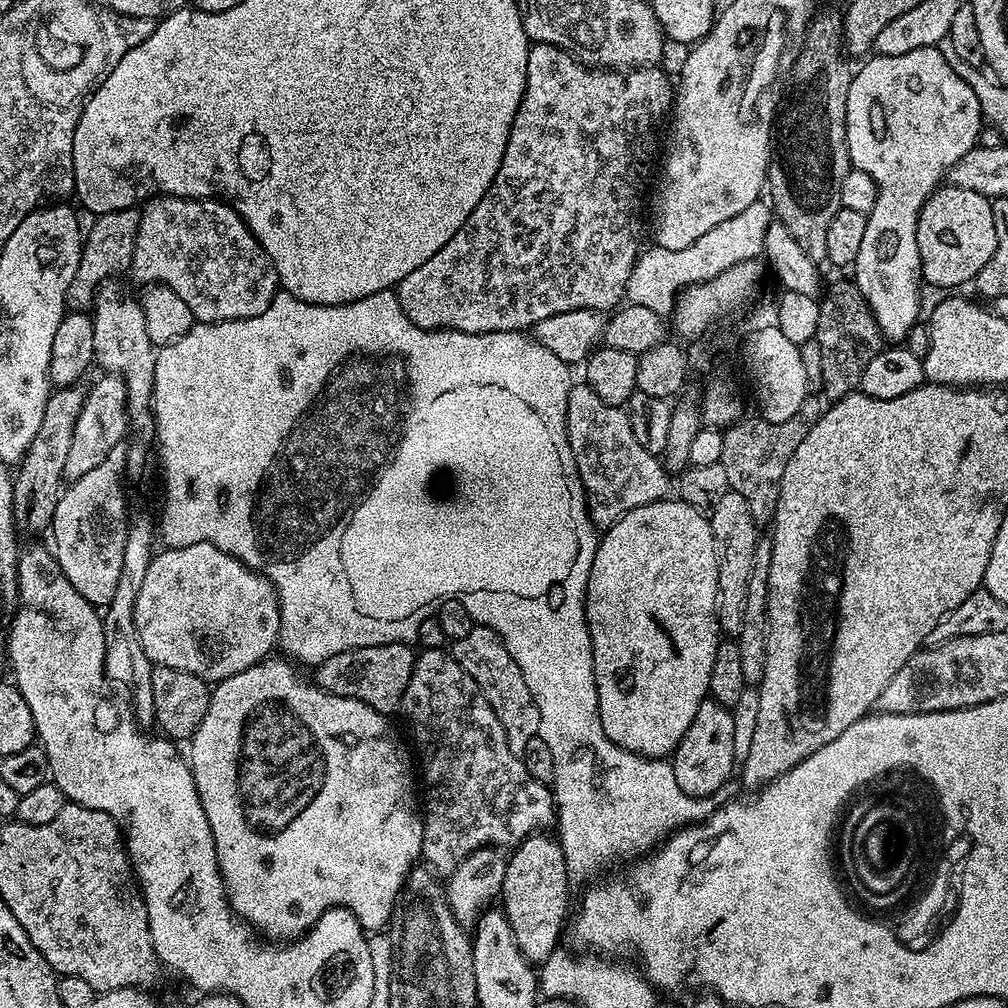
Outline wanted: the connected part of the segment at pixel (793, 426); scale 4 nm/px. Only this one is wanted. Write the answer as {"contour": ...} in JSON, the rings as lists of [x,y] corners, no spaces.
{"contour":[[[809,394],[799,410],[790,418],[786,418],[786,422],[772,424],[759,418],[753,419],[754,421],[741,418],[729,428],[723,429],[722,458],[719,464],[722,470],[726,470],[729,489],[746,498],[750,514],[757,526],[771,525],[776,519],[782,474],[786,474],[786,466],[790,458],[794,458],[794,450],[798,450],[802,438],[810,434],[810,426],[818,422],[821,411],[821,397]]]}

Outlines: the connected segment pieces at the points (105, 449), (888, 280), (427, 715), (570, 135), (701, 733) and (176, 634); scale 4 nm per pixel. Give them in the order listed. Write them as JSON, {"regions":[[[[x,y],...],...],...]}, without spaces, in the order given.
{"regions":[[[[104,374],[101,377],[92,389],[90,387],[87,389],[82,414],[78,414],[78,423],[74,426],[74,438],[70,441],[70,454],[66,457],[64,471],[69,481],[82,478],[82,474],[90,474],[94,466],[102,466],[110,450],[121,447],[130,432],[128,399],[123,379],[116,374]]],[[[919,48],[918,50],[910,50],[910,54],[894,54],[893,56],[873,55],[871,58],[865,59],[861,68],[855,69],[852,81],[850,82],[850,90],[846,98],[846,138],[848,139],[848,159],[852,168],[862,170],[866,174],[870,174],[870,178],[876,184],[876,208],[893,208],[896,212],[905,212],[908,220],[875,220],[869,218],[866,222],[866,231],[862,233],[862,247],[858,250],[858,258],[854,265],[856,277],[854,283],[856,289],[863,294],[864,300],[868,303],[868,308],[874,316],[874,322],[880,327],[880,333],[884,335],[885,341],[888,342],[904,342],[907,341],[908,335],[918,321],[920,316],[920,284],[922,285],[922,277],[920,275],[920,255],[918,254],[918,242],[916,241],[916,223],[920,217],[920,207],[925,204],[928,197],[936,191],[938,185],[947,177],[949,170],[954,166],[954,162],[958,162],[958,158],[962,158],[962,154],[966,154],[971,148],[977,147],[982,127],[982,117],[977,98],[974,91],[961,78],[958,78],[951,70],[949,63],[942,58],[936,48]]],[[[423,649],[417,655],[414,674],[410,674],[410,686],[406,686],[399,711],[404,712],[404,720],[412,731],[411,743],[414,748],[416,743],[422,784],[428,787],[422,792],[422,860],[431,871],[451,874],[474,850],[491,847],[511,850],[528,836],[543,833],[556,824],[556,801],[551,787],[530,778],[523,759],[506,746],[506,730],[502,730],[502,722],[498,722],[476,679],[462,670],[451,651]]],[[[533,43],[528,49],[526,62],[526,90],[522,102],[516,111],[514,122],[510,126],[510,138],[506,142],[506,154],[502,154],[502,166],[494,174],[494,182],[482,194],[482,202],[474,206],[470,218],[462,222],[458,234],[434,254],[418,270],[406,274],[394,291],[406,318],[414,326],[429,330],[451,328],[453,332],[482,334],[483,332],[524,332],[535,329],[542,318],[550,314],[566,314],[566,310],[594,310],[607,313],[615,309],[628,295],[630,274],[636,265],[636,258],[642,251],[640,231],[646,228],[646,196],[644,187],[648,184],[648,175],[652,172],[652,163],[657,163],[656,147],[662,144],[662,129],[674,107],[674,84],[668,81],[663,67],[630,68],[627,70],[601,70],[587,64],[581,64],[569,52],[563,52],[558,46]]],[[[706,698],[690,722],[690,730],[682,734],[675,752],[670,757],[674,778],[686,794],[695,796],[716,796],[719,788],[732,776],[732,767],[737,767],[734,758],[734,718],[732,709],[722,706],[716,700]]],[[[198,542],[194,546],[185,548],[165,547],[164,552],[157,551],[150,562],[150,570],[146,570],[146,578],[142,581],[142,590],[138,590],[138,598],[134,606],[134,622],[138,630],[138,638],[142,638],[142,650],[146,650],[146,658],[150,658],[153,665],[170,666],[174,670],[186,670],[190,674],[198,674],[198,678],[209,682],[219,682],[254,666],[259,660],[269,659],[273,655],[280,638],[280,603],[276,597],[274,586],[267,576],[261,576],[253,568],[248,568],[238,558],[228,552],[218,550],[218,546]]]]}

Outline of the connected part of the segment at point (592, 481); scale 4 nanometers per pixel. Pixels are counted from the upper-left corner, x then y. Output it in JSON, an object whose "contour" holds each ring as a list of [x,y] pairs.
{"contour":[[[587,382],[573,383],[566,402],[566,434],[570,442],[570,454],[574,454],[574,466],[584,487],[584,502],[588,506],[588,517],[597,529],[607,530],[614,526],[630,510],[646,506],[655,500],[663,500],[669,495],[668,480],[664,465],[657,457],[650,455],[645,448],[638,446],[634,430],[630,430],[630,418],[623,407],[602,402],[598,394]]]}

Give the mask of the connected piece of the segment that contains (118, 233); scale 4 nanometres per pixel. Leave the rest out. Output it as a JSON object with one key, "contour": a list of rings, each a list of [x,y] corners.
{"contour":[[[123,208],[101,212],[95,217],[92,225],[87,225],[86,235],[82,240],[78,270],[74,274],[74,282],[70,282],[70,290],[66,301],[72,310],[88,310],[95,305],[96,294],[105,282],[116,278],[119,272],[127,273],[134,258],[134,242],[140,229],[140,213],[136,208]]]}

